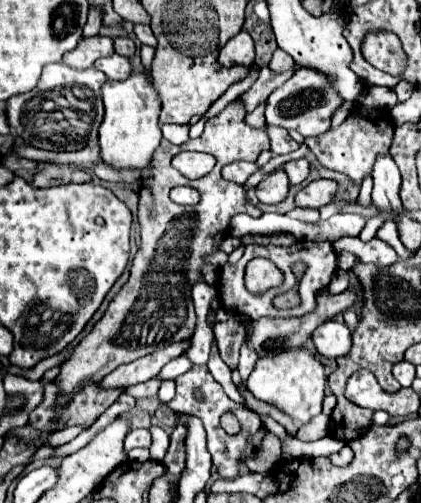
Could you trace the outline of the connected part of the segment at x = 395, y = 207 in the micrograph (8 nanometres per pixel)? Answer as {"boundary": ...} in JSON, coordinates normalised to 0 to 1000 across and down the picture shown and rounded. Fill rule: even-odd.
{"boundary":[[[924,304],[900,306],[884,340],[891,360],[886,372],[886,408],[910,419],[914,435],[933,435],[933,419],[952,419],[952,396],[948,396],[948,372],[952,372],[952,344]]]}

